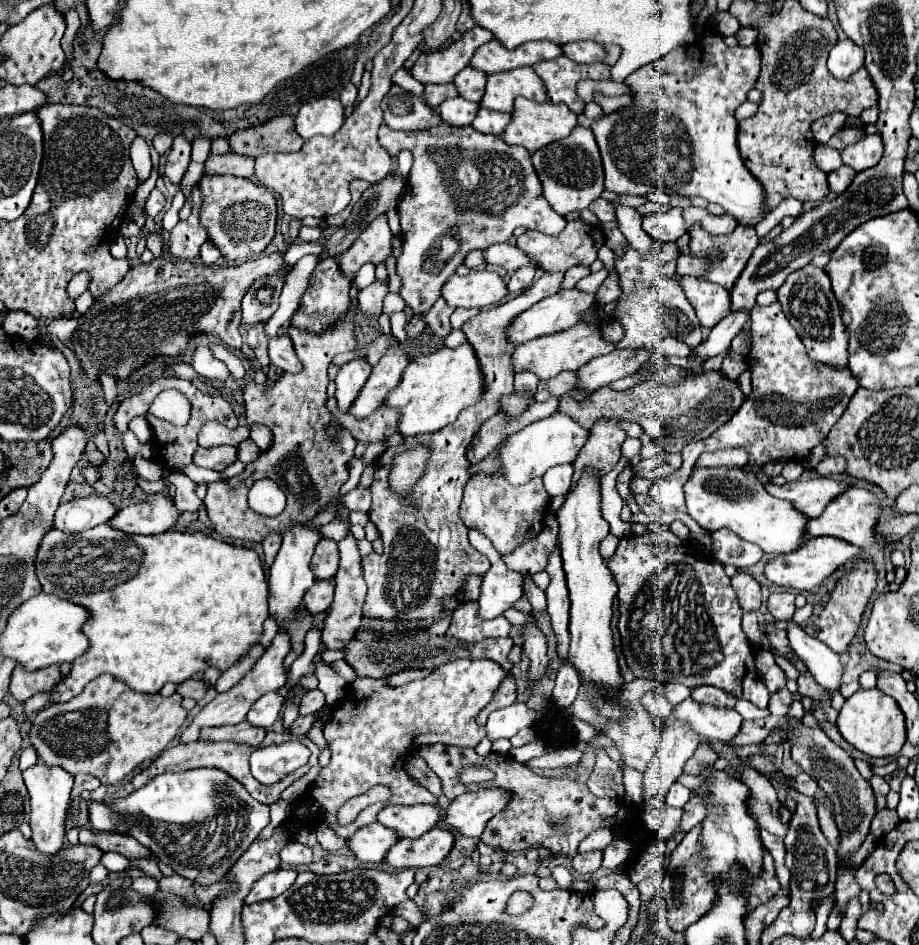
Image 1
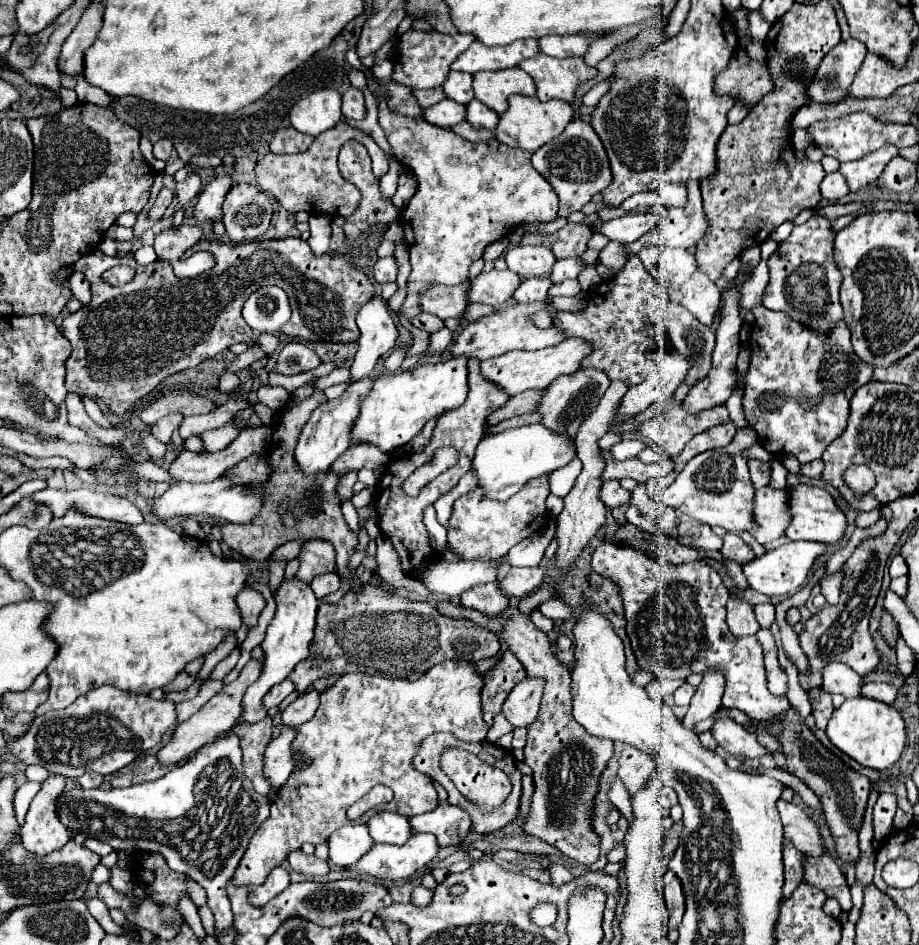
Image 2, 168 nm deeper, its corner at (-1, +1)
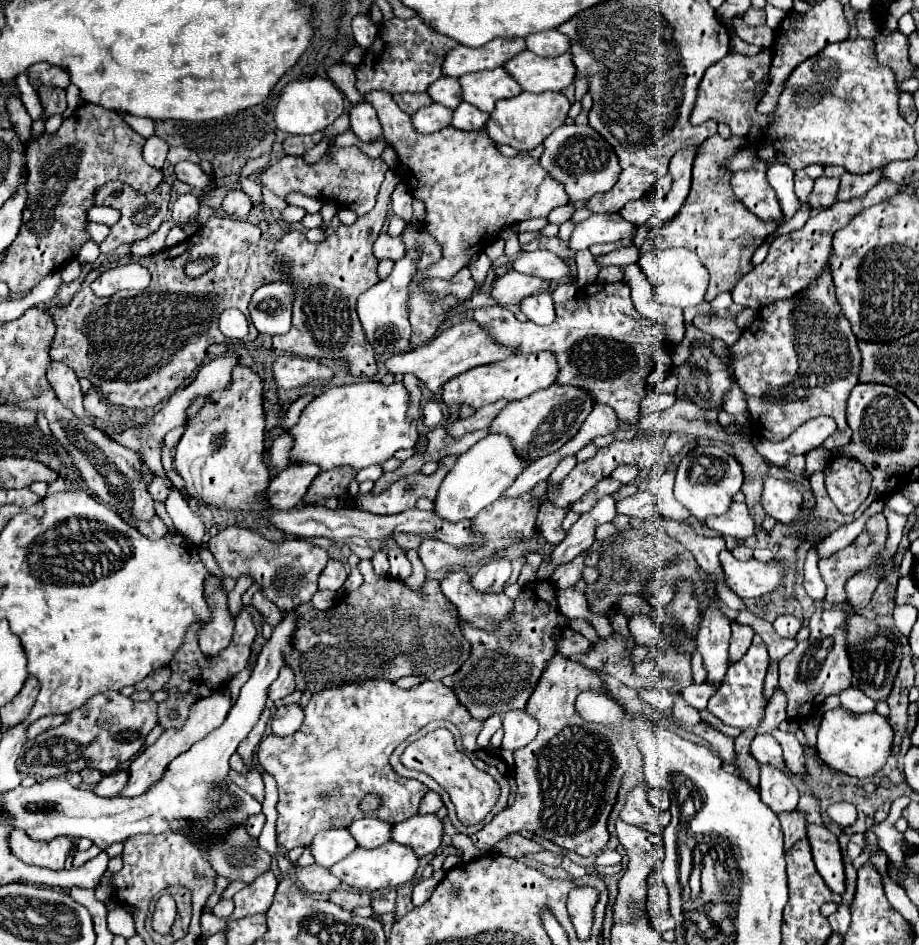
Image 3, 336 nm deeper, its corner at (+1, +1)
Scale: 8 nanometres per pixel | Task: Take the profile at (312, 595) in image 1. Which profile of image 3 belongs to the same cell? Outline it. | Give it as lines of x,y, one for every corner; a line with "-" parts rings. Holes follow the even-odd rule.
328,560
328,566
322,570
318,578
320,590
340,590
346,580
346,568
340,560

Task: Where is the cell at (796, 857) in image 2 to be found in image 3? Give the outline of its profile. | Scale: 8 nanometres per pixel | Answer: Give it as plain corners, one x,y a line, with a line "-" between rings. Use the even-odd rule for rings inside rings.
798,810
778,814
778,818
784,830
784,850
790,850
800,838
806,838
806,820

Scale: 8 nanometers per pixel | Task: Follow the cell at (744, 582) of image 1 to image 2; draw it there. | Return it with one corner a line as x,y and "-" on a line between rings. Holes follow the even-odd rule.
728,600
726,624
730,626
730,632
736,638
754,636
760,630
760,626
754,618
754,612
752,612
752,604
742,602
742,600

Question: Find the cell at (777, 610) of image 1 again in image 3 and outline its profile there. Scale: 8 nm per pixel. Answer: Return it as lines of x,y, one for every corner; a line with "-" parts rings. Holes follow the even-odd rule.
780,614
776,620
774,620
774,630
782,636
782,638
794,638
796,632
800,630
802,622
792,616
792,614

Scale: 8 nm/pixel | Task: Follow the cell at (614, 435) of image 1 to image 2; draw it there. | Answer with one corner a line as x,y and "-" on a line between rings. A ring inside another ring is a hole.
580,444
576,450
576,456
582,460
584,468
574,484
574,488
568,492
568,496
564,498
564,510
558,516
558,530
556,530
556,538
558,538
558,552
556,552
556,564
562,572
568,572
570,566
574,564
574,560
578,558
578,554
582,552
582,548
588,544
588,540
592,540
596,536
596,532
604,526
606,518
606,508
602,506
602,502
598,502
598,486
602,486
600,474
602,474
602,458
600,458
600,448
598,444

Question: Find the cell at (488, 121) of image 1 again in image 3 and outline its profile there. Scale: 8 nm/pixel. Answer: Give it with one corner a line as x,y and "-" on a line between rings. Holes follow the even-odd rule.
460,102
460,106
454,110
454,118
452,118
452,126
460,128
460,130
480,130
486,126
490,114
478,110
476,106
468,104
468,102

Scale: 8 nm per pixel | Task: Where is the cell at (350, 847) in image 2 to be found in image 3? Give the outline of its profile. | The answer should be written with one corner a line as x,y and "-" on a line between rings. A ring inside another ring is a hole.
332,828
316,834
310,848
316,862
324,868
330,868
348,854
352,854
352,850
356,850
358,846
348,828

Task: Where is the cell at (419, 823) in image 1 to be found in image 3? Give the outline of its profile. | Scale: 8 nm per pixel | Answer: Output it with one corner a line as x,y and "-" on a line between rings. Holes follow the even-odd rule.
362,818
348,826
352,836
356,838
358,846
364,848
378,848
384,842
392,840
392,824
380,822
380,818

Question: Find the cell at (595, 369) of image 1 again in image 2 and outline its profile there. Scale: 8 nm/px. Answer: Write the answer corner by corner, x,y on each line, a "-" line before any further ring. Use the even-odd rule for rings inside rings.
578,370
570,376
556,378
546,388
546,394
542,396
542,400
536,406
536,412
542,416
540,424
546,426
548,430
554,430
556,434
566,434
568,438
574,438
580,424
590,416
590,412
594,412
594,408
598,406
598,402
608,386
610,386
610,380
606,378
606,374
602,374
598,370

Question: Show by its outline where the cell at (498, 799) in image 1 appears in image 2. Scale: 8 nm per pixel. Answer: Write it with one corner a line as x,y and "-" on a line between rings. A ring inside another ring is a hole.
446,802
446,804
440,804
432,812
412,816
410,828
412,832
434,834
438,840
438,846
444,848
444,846
456,846
458,842
466,838
466,834
470,832
470,818
462,808
450,806

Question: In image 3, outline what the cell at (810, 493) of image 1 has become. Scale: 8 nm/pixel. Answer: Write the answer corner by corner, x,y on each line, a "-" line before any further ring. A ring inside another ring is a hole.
738,492
732,500
730,512
724,516
712,516
706,520
706,526
720,532
722,536
734,536
738,540
746,540
754,536
756,522
750,516
750,510
744,502
744,494

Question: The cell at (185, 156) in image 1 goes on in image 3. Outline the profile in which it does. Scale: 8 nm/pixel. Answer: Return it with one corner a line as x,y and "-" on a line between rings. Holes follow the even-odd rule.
192,192
182,194
182,196
178,196
178,200
172,204
172,218
174,218
176,222
184,224
190,216
198,214
198,208
200,208
200,204
198,204
196,194
192,194

